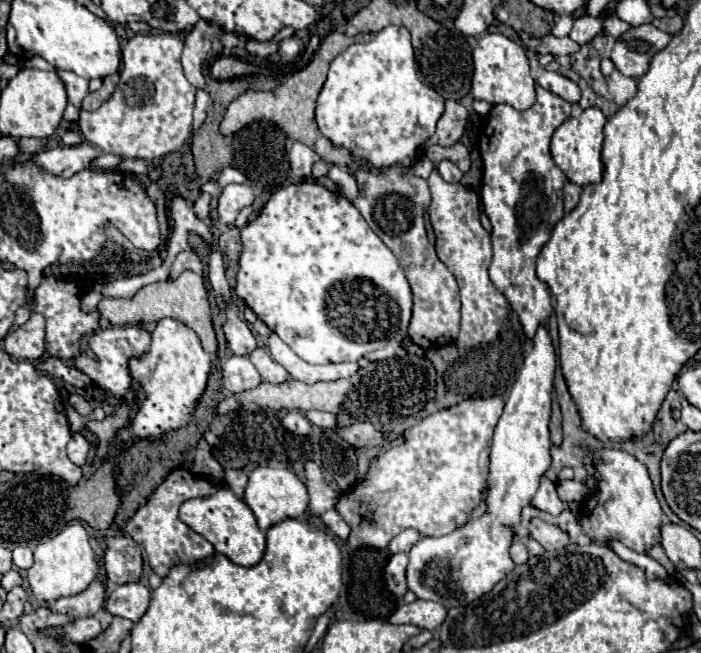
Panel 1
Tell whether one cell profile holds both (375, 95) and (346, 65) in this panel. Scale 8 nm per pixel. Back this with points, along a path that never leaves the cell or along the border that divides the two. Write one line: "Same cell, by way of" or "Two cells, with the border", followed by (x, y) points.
Same cell, by way of (349, 73)

